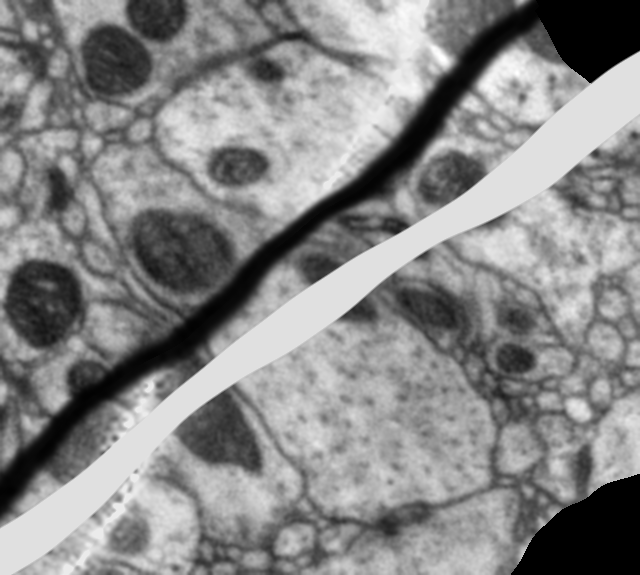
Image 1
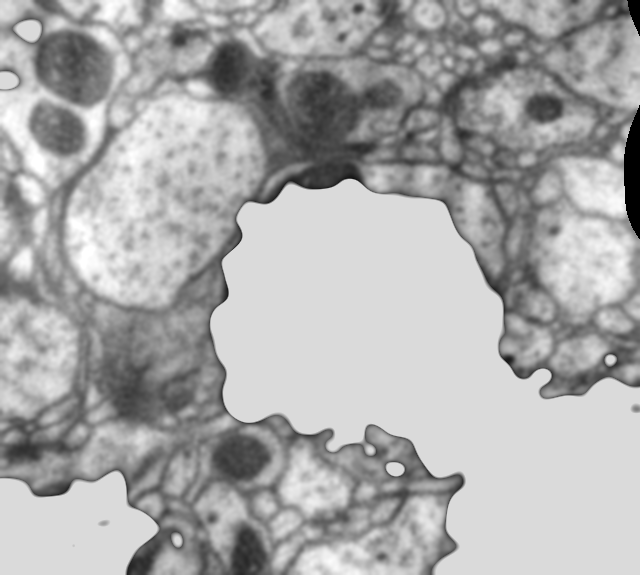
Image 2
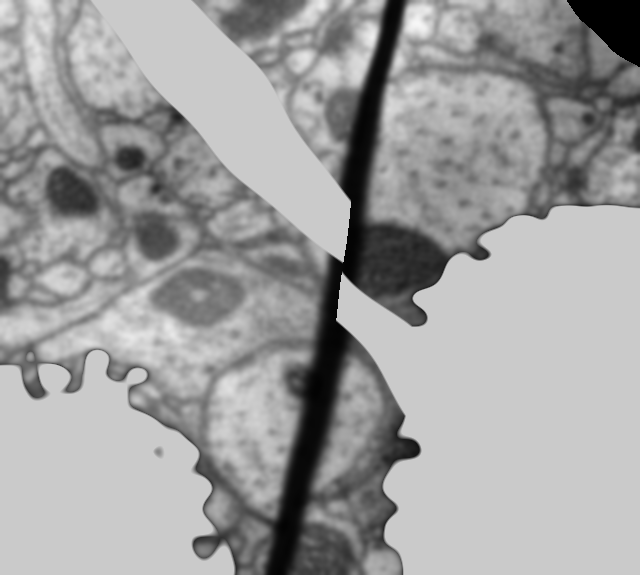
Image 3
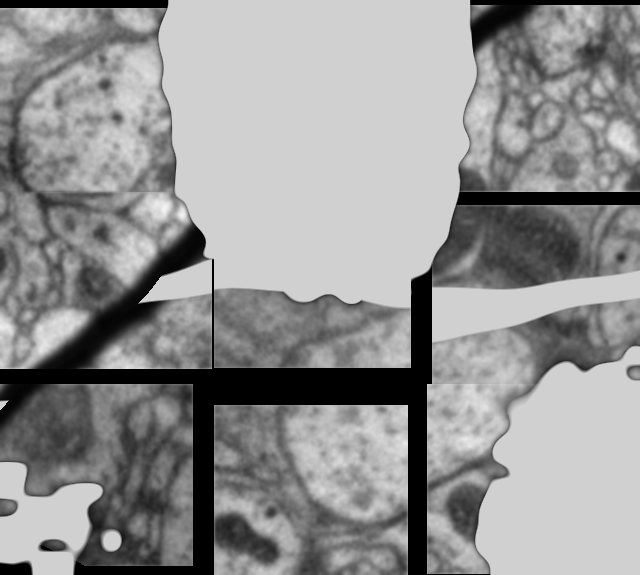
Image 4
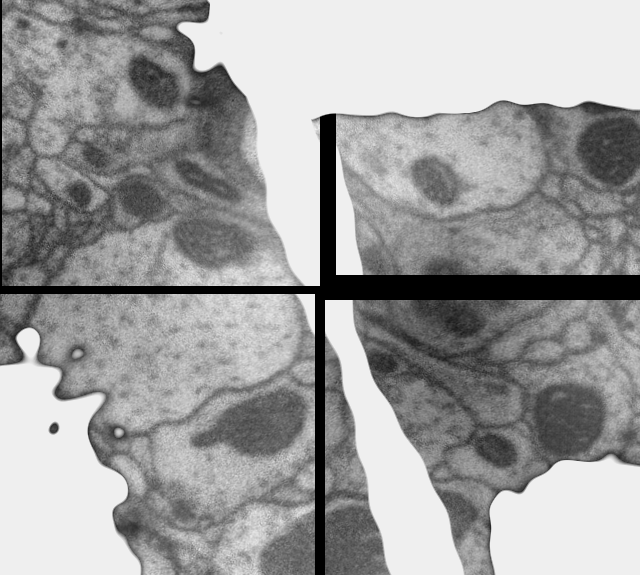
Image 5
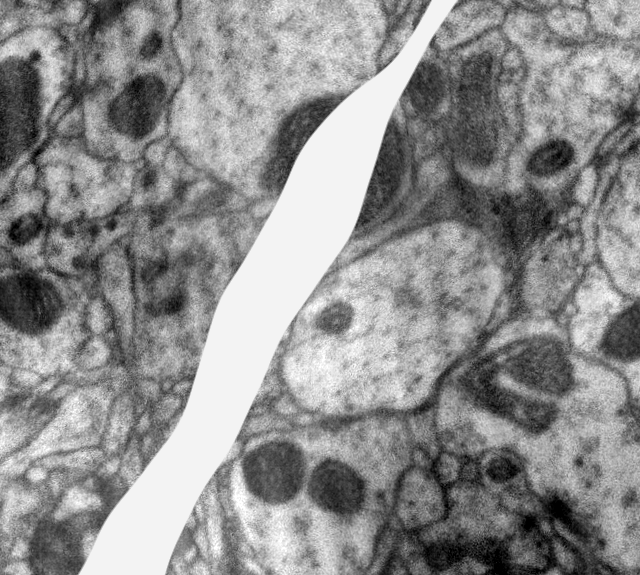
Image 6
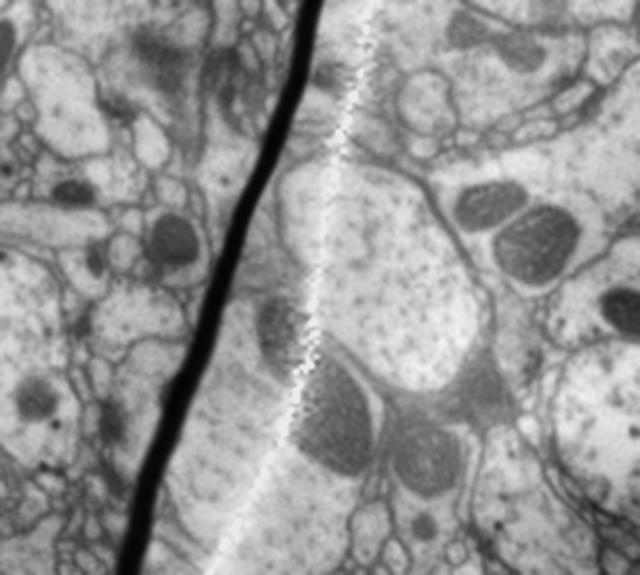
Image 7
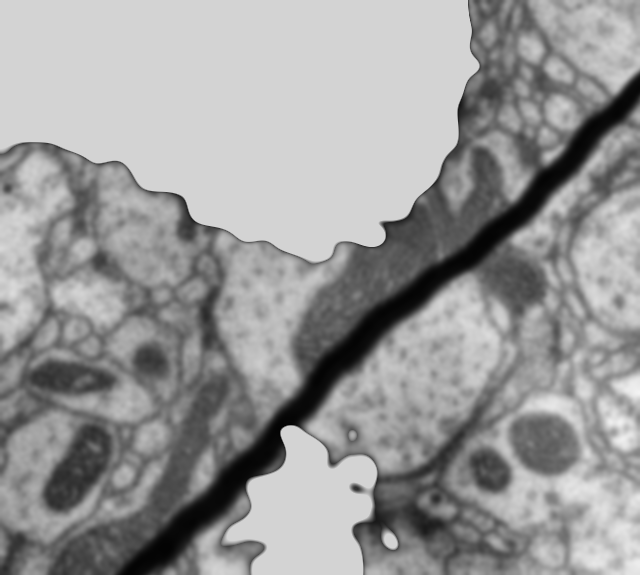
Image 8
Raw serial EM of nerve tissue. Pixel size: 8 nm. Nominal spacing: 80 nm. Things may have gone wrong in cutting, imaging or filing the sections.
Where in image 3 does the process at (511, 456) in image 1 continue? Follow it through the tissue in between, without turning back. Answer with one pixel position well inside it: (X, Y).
(570, 120)

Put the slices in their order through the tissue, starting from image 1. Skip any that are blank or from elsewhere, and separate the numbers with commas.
1, 5, 6, 3, 7, 4, 2, 8

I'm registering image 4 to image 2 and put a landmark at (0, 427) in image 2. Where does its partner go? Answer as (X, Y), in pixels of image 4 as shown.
(152, 518)

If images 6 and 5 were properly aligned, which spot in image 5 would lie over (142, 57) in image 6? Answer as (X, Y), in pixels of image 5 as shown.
(215, 447)

